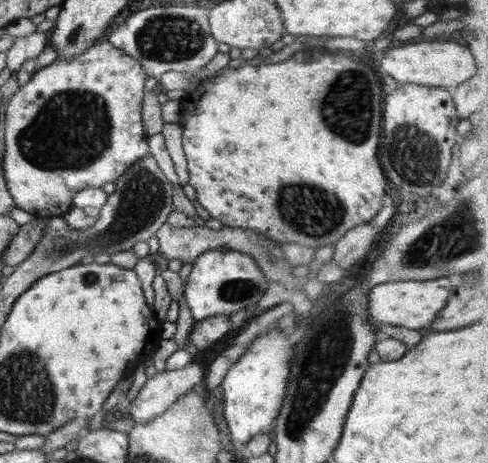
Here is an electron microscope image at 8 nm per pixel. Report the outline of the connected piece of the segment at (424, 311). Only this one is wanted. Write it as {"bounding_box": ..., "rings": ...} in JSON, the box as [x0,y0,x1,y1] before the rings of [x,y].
{"bounding_box":[368,277,456,330],"rings":[[[441,277],[429,281],[403,281],[380,283],[375,285],[369,292],[368,315],[377,323],[386,323],[397,327],[408,327],[419,330],[428,327],[438,313],[445,307],[449,293],[455,285],[456,280]]]}

